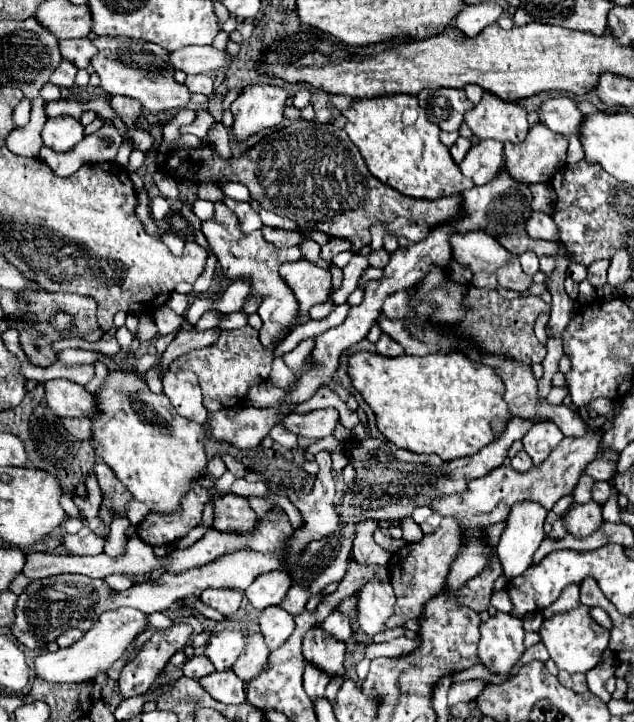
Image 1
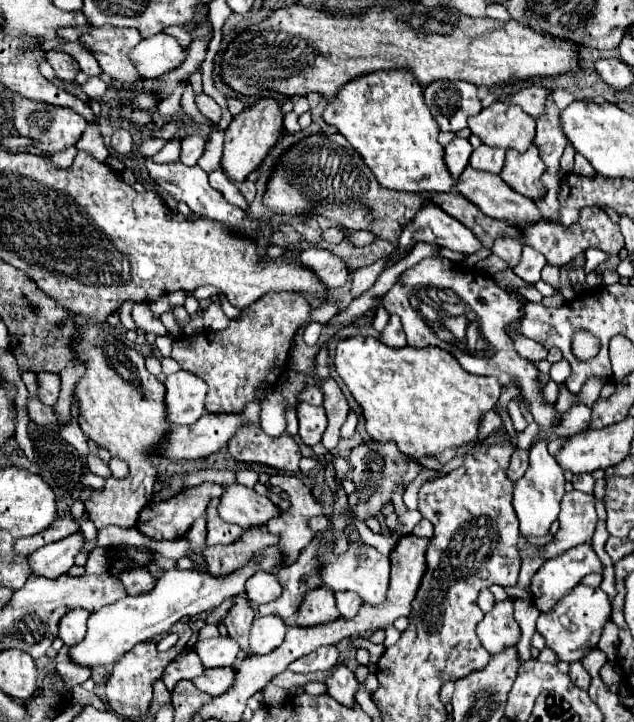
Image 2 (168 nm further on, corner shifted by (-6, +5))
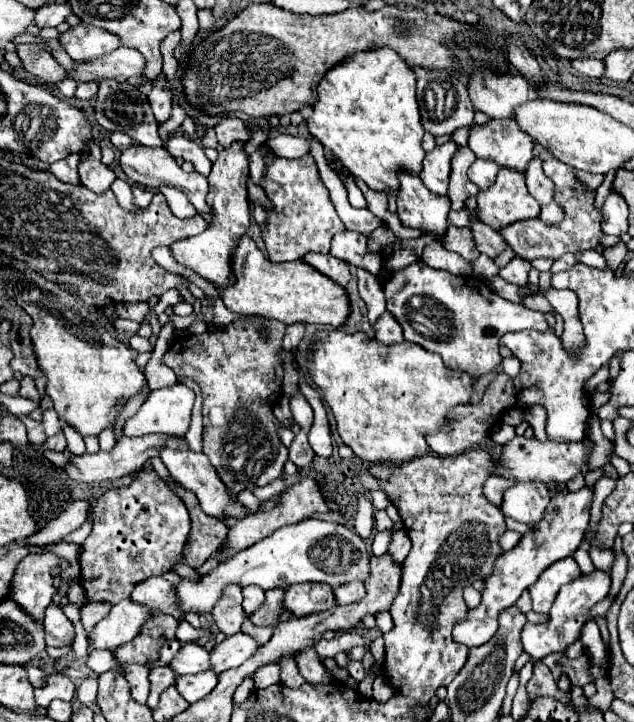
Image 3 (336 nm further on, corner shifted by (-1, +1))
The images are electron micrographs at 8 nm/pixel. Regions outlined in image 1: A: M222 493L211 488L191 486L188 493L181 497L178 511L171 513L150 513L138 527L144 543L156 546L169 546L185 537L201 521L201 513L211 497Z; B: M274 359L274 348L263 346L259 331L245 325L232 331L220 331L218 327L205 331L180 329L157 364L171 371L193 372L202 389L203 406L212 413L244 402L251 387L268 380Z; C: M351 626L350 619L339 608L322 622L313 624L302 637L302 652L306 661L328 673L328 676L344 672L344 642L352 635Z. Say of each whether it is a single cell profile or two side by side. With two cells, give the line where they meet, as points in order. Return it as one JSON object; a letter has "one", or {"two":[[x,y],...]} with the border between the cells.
{"A":"one","B":{"two":[[221,331],[211,344],[180,354],[167,367]]},"C":{"two":[[322,622],[321,626],[327,632],[343,642]]}}

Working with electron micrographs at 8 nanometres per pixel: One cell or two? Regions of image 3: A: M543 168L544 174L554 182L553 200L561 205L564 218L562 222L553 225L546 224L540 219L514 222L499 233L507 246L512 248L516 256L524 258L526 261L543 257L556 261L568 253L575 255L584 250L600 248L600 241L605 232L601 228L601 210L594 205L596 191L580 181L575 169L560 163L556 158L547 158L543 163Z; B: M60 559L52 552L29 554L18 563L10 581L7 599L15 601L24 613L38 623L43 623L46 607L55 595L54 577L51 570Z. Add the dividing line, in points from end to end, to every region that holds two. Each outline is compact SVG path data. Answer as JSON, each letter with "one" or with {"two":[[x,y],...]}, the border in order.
{"A":"one","B":"one"}

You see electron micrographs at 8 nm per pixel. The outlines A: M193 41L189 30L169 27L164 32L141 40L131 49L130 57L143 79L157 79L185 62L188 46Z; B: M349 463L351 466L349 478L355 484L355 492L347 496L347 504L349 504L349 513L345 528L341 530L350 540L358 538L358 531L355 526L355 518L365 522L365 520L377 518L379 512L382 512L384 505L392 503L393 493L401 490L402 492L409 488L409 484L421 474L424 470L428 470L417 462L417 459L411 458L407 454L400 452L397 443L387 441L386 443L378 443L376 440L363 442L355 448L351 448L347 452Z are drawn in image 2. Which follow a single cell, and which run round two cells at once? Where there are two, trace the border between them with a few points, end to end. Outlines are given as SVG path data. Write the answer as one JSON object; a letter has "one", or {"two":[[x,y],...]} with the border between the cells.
{"A":{"two":[[163,32],[172,35],[187,48]]},"B":"one"}

